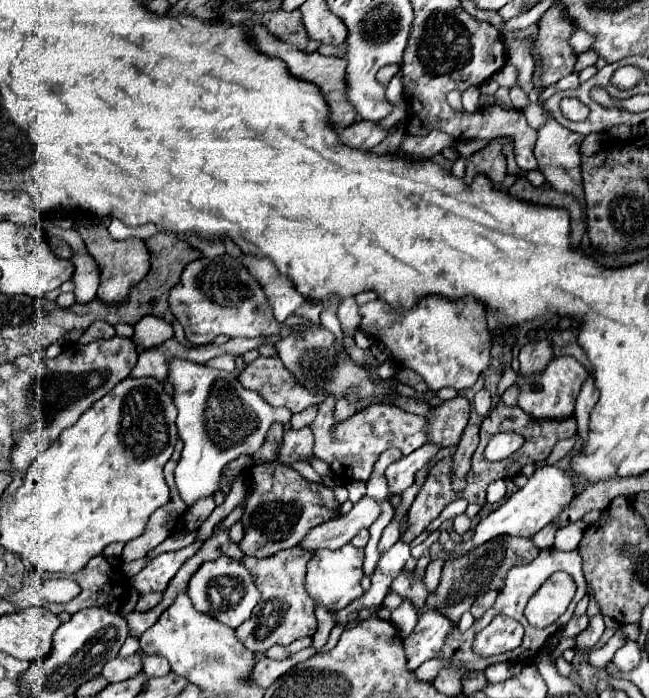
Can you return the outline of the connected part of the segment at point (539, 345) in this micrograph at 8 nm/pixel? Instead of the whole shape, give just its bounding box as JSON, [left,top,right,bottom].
[520,340,552,378]

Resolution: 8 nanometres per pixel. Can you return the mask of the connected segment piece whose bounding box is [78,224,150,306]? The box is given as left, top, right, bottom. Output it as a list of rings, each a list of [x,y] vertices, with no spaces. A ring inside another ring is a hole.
[[[98,224],[94,228],[80,228],[78,230],[82,234],[82,240],[86,244],[86,250],[88,254],[96,260],[98,268],[100,268],[100,288],[98,288],[98,298],[104,302],[104,304],[110,304],[110,306],[118,306],[122,304],[130,290],[148,274],[150,270],[150,256],[148,256],[148,250],[144,246],[144,240],[140,238],[128,238],[128,240],[112,240],[106,226],[104,224]]]

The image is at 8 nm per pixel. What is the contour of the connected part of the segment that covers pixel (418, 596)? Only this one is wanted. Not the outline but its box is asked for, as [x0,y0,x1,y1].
[392,572,428,614]

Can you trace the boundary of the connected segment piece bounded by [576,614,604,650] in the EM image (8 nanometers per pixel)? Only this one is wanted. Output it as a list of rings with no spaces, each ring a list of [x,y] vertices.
[[[600,614],[590,616],[588,628],[578,634],[578,646],[576,648],[578,650],[588,650],[590,646],[594,646],[598,642],[598,638],[602,636],[602,632],[604,632],[604,620],[602,620],[602,616]]]

